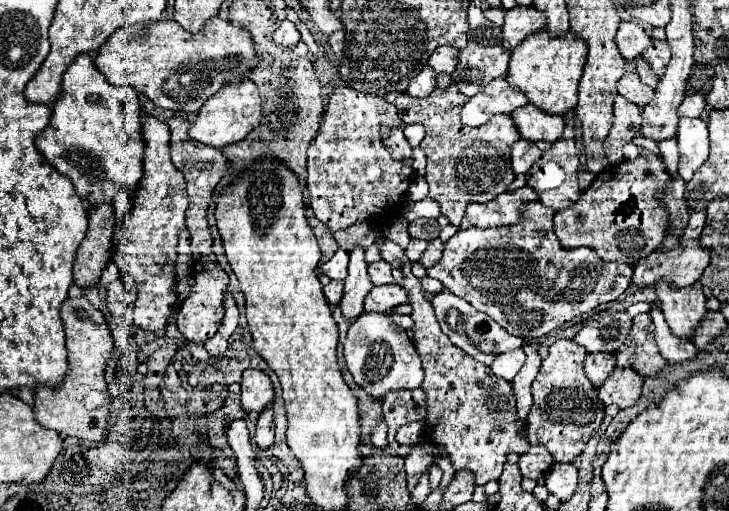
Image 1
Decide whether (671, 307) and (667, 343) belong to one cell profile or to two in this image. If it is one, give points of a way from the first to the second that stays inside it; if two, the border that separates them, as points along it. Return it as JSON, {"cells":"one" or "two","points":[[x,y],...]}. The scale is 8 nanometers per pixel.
{"cells":"two","points":[[658,303],[662,308],[662,313],[668,322],[670,331],[680,339],[692,340]]}

